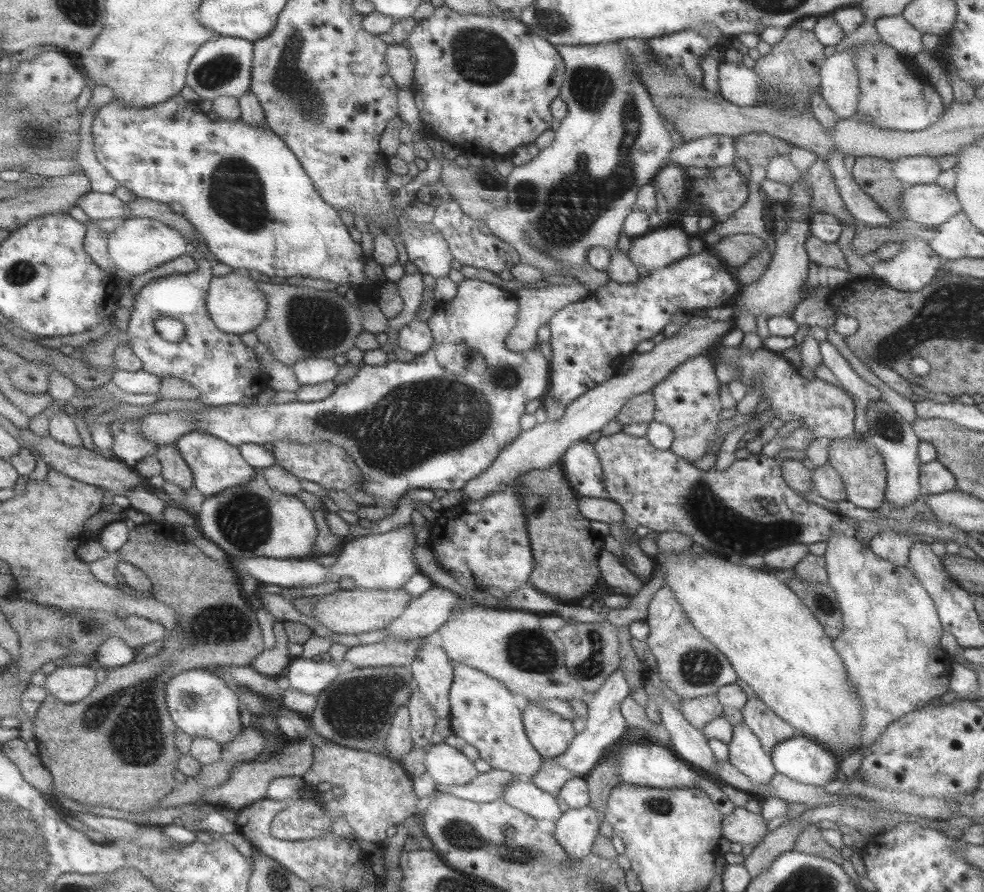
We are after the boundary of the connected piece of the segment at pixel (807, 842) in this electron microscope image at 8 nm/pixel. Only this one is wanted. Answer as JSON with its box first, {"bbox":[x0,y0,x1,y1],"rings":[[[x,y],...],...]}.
{"bbox":[793,824,846,865],"rings":[[[817,824],[807,825],[807,830],[801,830],[799,836],[793,842],[793,851],[803,852],[815,856],[821,856],[841,865],[842,859],[846,853],[837,848],[833,848],[821,838],[820,828]]]}

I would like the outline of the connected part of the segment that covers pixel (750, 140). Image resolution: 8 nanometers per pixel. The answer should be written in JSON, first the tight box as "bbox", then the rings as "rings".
{"bbox":[733,132,794,168],"rings":[[[756,132],[734,137],[733,146],[735,149],[733,162],[745,159],[747,166],[757,165],[763,168],[766,168],[769,161],[776,156],[787,157],[794,147],[788,140]]]}

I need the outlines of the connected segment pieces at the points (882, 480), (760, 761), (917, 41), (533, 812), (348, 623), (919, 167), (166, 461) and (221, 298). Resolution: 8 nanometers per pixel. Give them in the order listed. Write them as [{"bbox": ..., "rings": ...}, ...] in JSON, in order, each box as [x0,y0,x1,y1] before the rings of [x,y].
[{"bbox":[828,439,886,510],"rings":[[[831,439],[828,448],[828,463],[839,473],[844,482],[846,500],[867,510],[876,510],[882,506],[886,488],[886,470],[882,456],[875,447],[865,440]]]},{"bbox":[726,724,776,798],"rings":[[[743,724],[732,726],[732,738],[726,742],[726,746],[728,762],[753,781],[755,793],[764,798],[771,797],[766,794],[766,784],[776,771],[769,755],[761,749],[755,734]]]},{"bbox":[874,15,926,57],"rings":[[[901,15],[879,17],[874,27],[880,40],[908,57],[926,50],[921,46],[922,33],[915,30]]]},{"bbox":[503,778,565,825],"rings":[[[527,778],[514,779],[504,792],[503,799],[537,820],[551,820],[555,825],[565,813],[554,795],[541,790]]]},{"bbox":[314,587,412,635],"rings":[[[355,587],[341,589],[325,596],[315,597],[318,601],[314,604],[315,620],[333,633],[358,635],[363,632],[385,629],[397,620],[406,608],[410,607],[412,597],[405,588],[400,589],[370,589]]]},{"bbox":[894,156,941,185],"rings":[[[908,156],[894,160],[894,175],[907,185],[934,183],[941,171],[936,158],[930,156]]]},{"bbox":[156,442,196,490],"rings":[[[176,442],[160,446],[156,455],[162,462],[162,475],[166,481],[179,486],[182,490],[195,487],[196,480],[193,469],[186,461],[186,457],[182,455]]]},{"bbox":[207,274,269,334],"rings":[[[229,274],[228,276],[214,276],[211,289],[207,297],[207,308],[220,329],[231,334],[245,334],[254,330],[267,318],[269,310],[268,296],[259,290],[257,280],[251,276]]]}]

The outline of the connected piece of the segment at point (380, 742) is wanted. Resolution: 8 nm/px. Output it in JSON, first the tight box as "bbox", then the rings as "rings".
{"bbox":[309,665,418,756],"rings":[[[409,665],[345,668],[318,696],[317,709],[309,719],[315,733],[331,743],[389,756],[387,737],[393,720],[418,690]]]}

